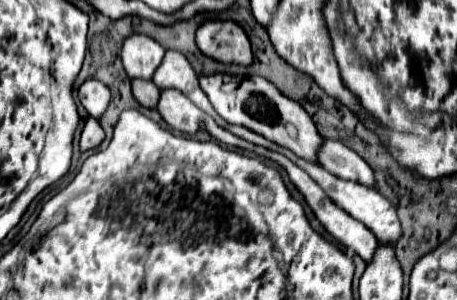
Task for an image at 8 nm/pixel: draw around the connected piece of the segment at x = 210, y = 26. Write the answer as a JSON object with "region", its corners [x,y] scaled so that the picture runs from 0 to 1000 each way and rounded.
{"region":[[[451,67],[429,107],[433,160],[490,213],[547,220],[551,153],[525,80],[508,67]]]}

